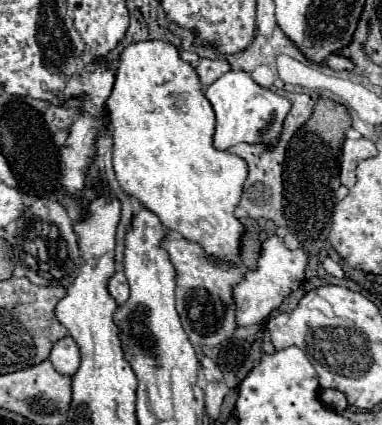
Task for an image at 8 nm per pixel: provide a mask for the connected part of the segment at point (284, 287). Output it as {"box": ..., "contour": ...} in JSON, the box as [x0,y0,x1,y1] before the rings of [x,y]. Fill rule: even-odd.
{"box":[233,236,309,326],"contour":[[[279,236],[267,238],[261,246],[261,256],[257,260],[257,268],[247,272],[245,280],[239,286],[235,286],[235,290],[233,290],[233,298],[235,298],[235,304],[237,304],[237,322],[239,322],[239,326],[259,324],[275,308],[279,308],[281,302],[297,286],[303,284],[307,260],[309,260],[309,252],[305,248],[299,246],[297,250],[287,250]]]}

